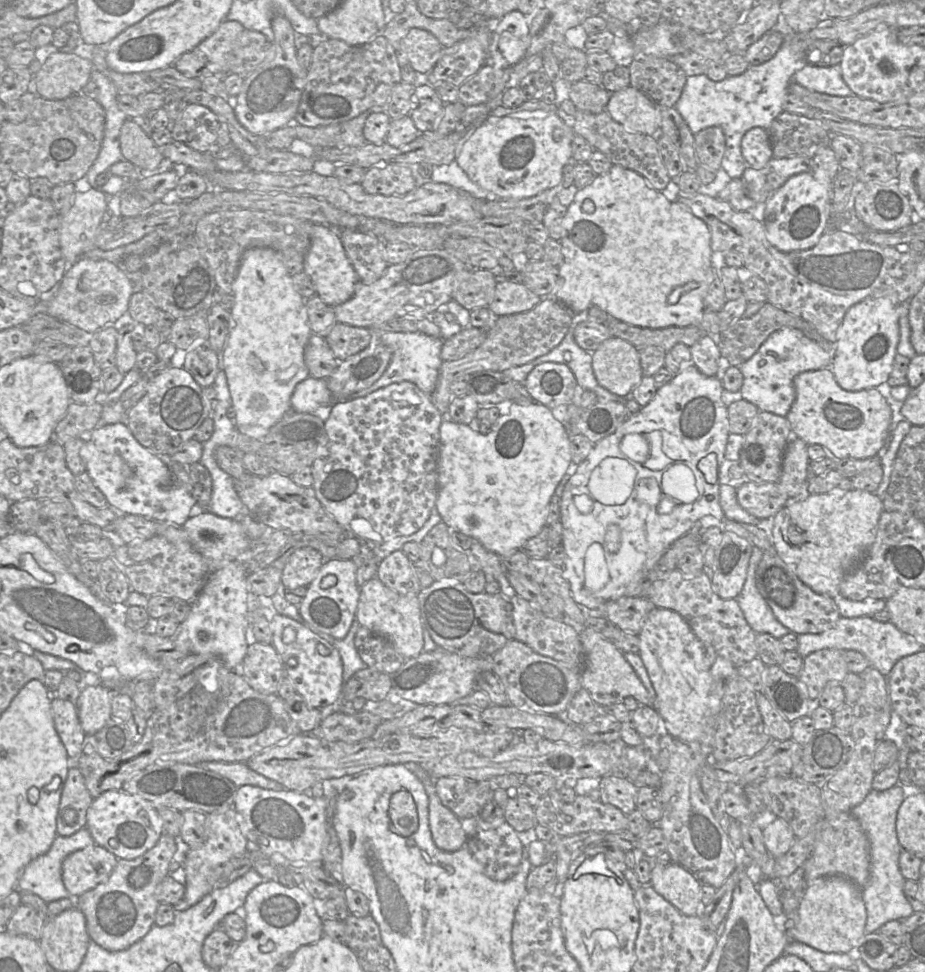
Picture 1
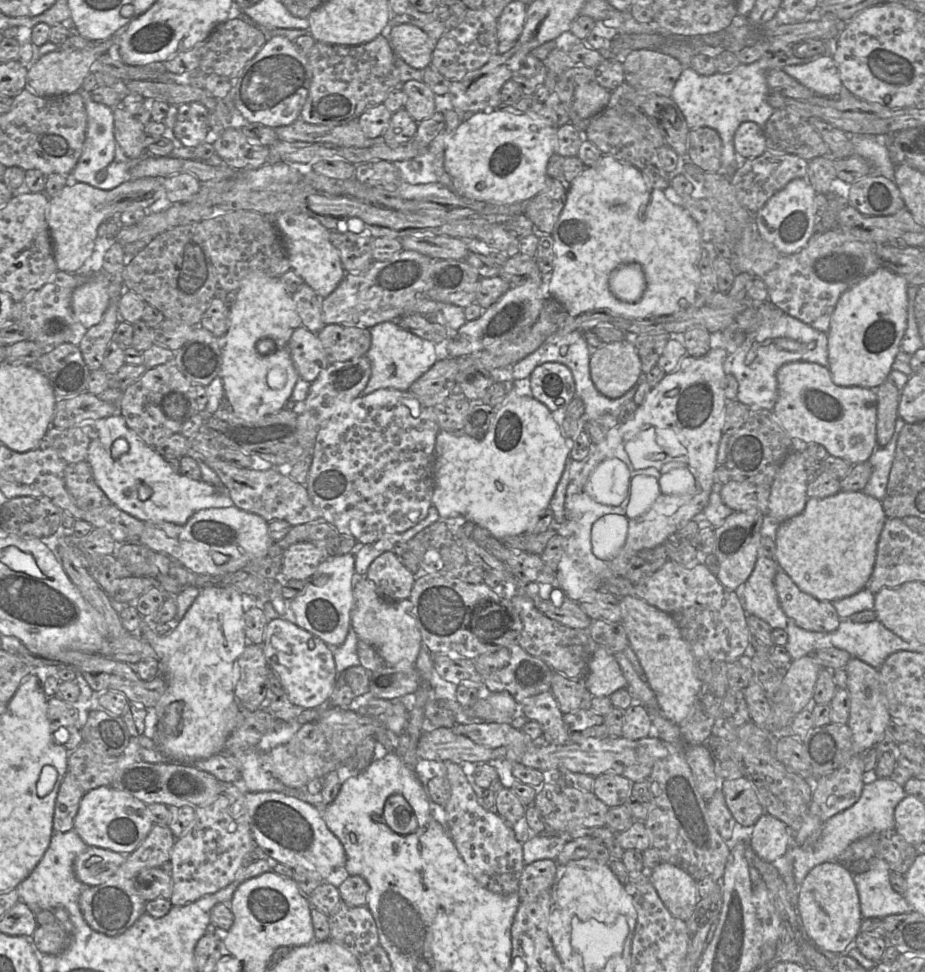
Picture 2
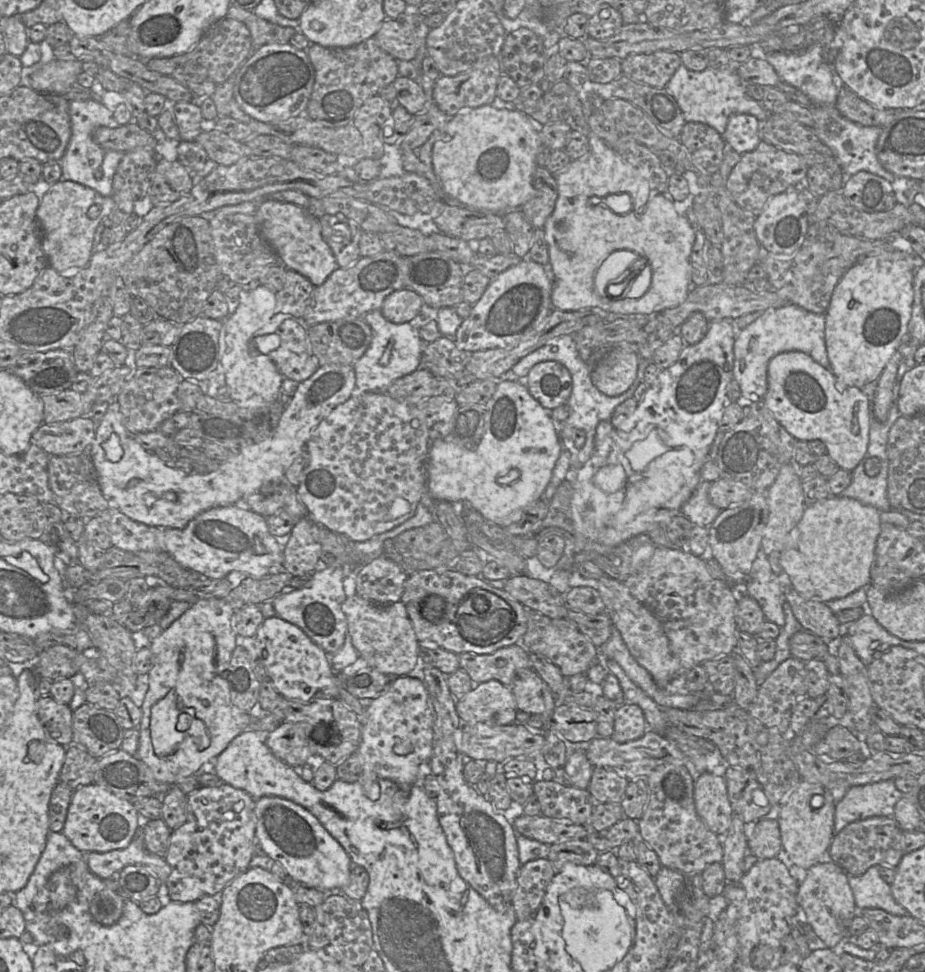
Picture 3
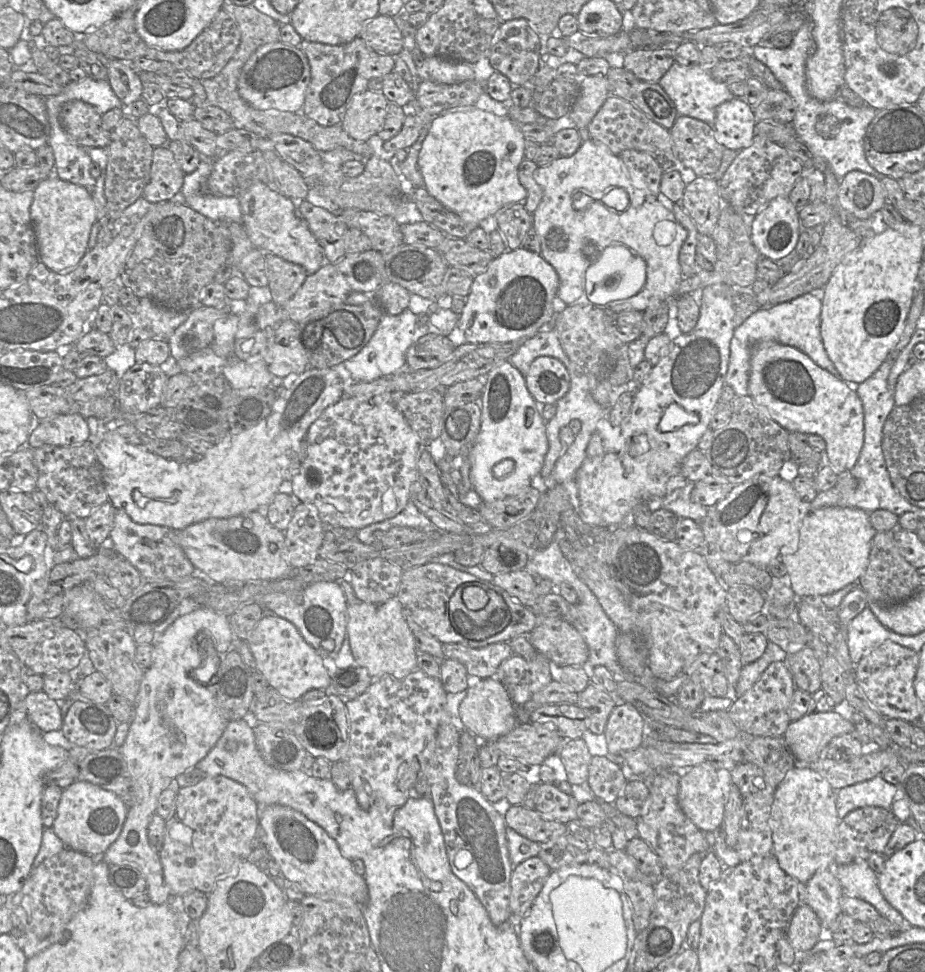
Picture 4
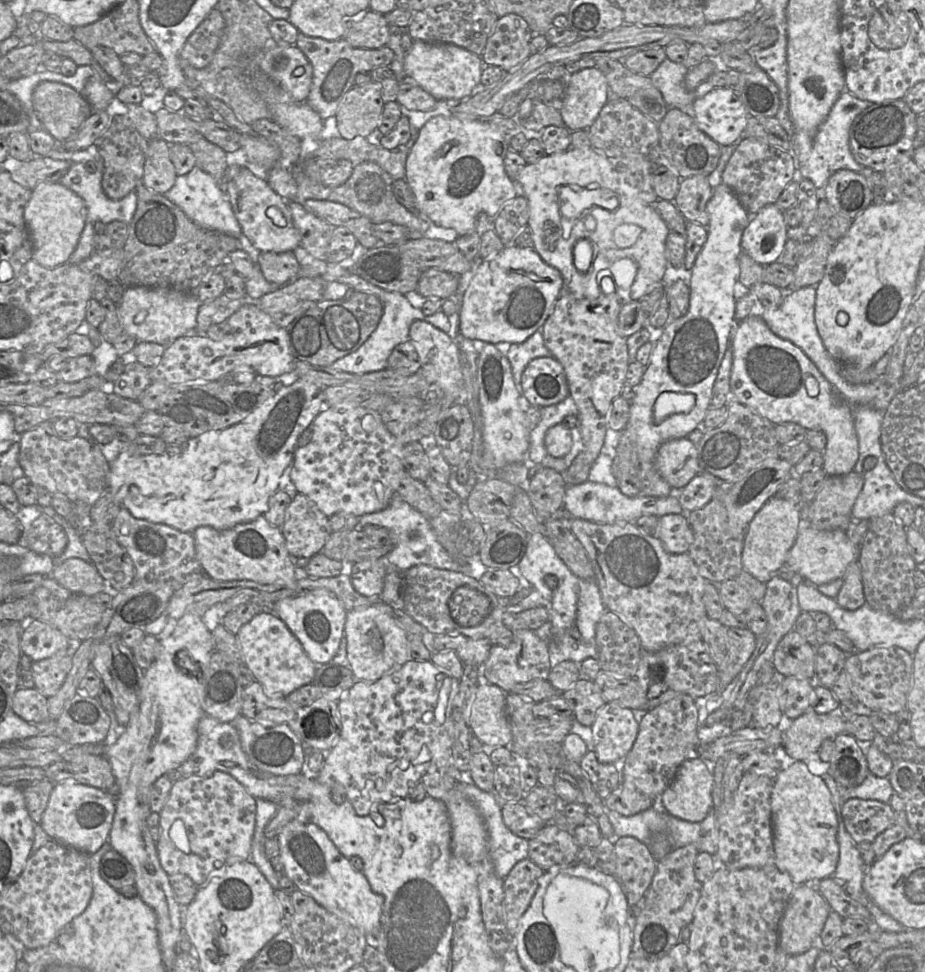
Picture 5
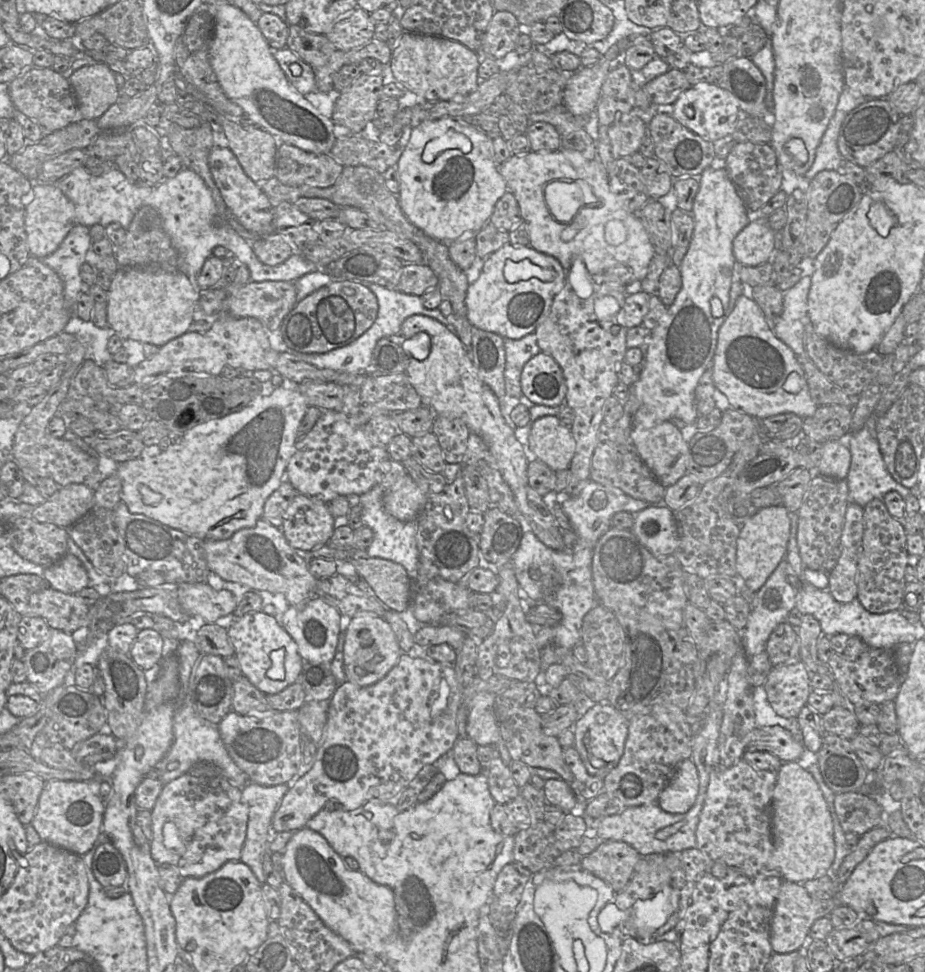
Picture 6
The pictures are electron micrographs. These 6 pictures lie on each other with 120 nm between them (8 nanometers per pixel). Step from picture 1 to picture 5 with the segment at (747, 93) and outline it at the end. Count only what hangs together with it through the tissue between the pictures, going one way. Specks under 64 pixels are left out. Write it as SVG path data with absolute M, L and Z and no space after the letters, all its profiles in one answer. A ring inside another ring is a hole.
M666 58L649 77L670 108L679 109L694 117L693 103L697 95L695 91L689 91L685 87L687 71L684 64Z

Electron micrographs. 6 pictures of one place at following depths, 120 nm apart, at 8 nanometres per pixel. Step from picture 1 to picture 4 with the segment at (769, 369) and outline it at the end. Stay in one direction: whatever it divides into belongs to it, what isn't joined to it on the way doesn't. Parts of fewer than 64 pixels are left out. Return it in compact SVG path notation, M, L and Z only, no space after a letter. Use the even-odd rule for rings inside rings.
M815 289L788 302L771 307L761 307L761 309L734 329L730 342L730 358L725 376L725 385L730 386L736 396L749 395L748 383L752 350L756 343L765 340L772 340L795 347L804 352L818 366L840 377L834 364L829 359L822 342L820 332L822 296L823 289Z

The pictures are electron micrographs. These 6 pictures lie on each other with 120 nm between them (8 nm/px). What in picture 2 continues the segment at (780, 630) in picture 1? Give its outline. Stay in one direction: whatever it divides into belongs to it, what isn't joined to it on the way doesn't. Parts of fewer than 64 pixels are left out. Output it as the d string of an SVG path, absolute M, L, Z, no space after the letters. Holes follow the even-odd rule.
M758 556L755 567L743 586L743 608L767 622L772 629L786 629L788 617L784 613L774 585L778 564L765 556Z

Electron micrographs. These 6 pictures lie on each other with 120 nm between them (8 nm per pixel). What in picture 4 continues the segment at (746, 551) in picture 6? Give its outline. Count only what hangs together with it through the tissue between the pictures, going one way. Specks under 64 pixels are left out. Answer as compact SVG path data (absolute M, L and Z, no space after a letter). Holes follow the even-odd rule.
M780 476L774 477L770 500L759 521L757 538L749 548L747 555L741 561L765 567L772 560L780 560L787 550L796 550L806 506L808 505L801 502L789 481Z

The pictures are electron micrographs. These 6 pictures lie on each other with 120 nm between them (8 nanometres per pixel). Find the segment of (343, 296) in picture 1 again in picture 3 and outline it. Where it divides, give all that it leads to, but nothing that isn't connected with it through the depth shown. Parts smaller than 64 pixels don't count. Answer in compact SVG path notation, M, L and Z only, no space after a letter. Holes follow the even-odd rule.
M265 200L255 213L262 237L271 246L287 269L305 276L314 287L320 286L339 266L323 240L319 220L307 209L293 203Z

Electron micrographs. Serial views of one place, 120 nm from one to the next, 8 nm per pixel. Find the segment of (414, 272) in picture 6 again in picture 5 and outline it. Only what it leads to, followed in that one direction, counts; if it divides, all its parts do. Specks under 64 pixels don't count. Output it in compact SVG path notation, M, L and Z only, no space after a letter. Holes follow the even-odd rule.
M428 268L422 273L416 292L426 298L448 299L454 297L458 287L459 276L437 268Z

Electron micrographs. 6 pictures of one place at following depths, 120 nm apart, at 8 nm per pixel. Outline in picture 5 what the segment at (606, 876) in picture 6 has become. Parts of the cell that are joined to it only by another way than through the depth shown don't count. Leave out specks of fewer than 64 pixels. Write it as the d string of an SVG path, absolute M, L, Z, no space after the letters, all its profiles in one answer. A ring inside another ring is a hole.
M616 837L613 844L610 859L597 867L619 883L628 905L638 908L650 887L657 861L648 846L634 837Z

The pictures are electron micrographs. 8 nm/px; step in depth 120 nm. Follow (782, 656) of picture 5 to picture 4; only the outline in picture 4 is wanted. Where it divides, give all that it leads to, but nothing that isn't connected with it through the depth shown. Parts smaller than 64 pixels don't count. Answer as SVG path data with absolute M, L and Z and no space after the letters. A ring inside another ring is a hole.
M805 647L796 653L787 654L784 662L797 688L811 695L821 689L821 661L816 658L811 648Z

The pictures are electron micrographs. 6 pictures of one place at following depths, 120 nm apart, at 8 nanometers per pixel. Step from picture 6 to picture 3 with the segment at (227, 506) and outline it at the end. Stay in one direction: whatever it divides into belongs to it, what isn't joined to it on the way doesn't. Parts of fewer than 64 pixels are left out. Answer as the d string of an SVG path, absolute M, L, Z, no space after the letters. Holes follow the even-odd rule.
M324 365L308 379L299 382L291 402L284 410L275 432L261 442L231 451L230 456L219 467L208 474L186 473L167 466L155 455L138 444L122 423L117 402L112 402L100 423L95 423L95 438L89 448L98 476L102 494L130 519L158 528L182 529L202 512L218 506L242 504L245 497L258 491L266 483L285 480L285 472L293 460L302 452L319 423L338 405L347 401L356 388L356 376L352 365Z

